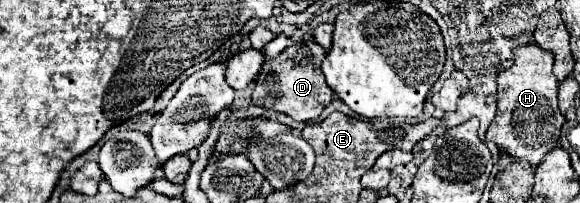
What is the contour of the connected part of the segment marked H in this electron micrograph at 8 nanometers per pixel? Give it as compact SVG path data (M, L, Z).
M536 43L514 47L514 65L498 73L498 111L492 125L486 131L486 139L508 151L516 159L526 159L530 165L538 165L544 155L558 147L564 115L558 109L558 79L552 73L554 55L538 47Z

